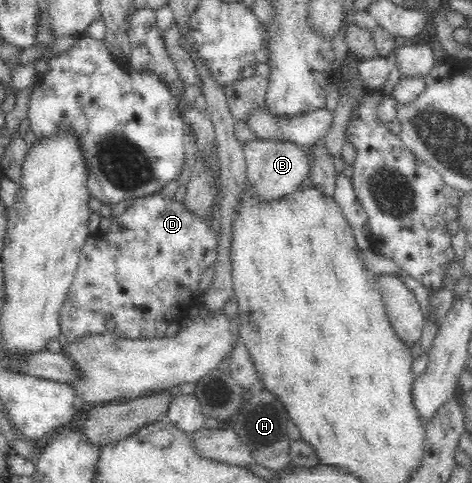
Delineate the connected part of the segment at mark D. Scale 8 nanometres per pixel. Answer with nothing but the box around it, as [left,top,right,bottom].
[60,192,218,343]

